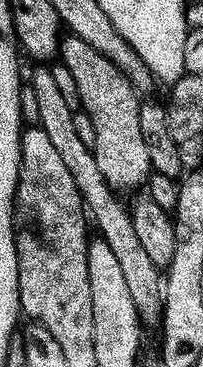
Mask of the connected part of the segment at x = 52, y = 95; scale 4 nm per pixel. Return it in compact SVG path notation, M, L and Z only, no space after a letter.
M46 64L42 66L34 75L29 75L28 84L35 90L37 99L37 109L39 120L37 125L47 134L49 142L56 147L56 153L60 155L60 160L64 160L68 172L72 172L72 180L76 180L76 188L82 193L83 207L94 222L98 225L97 233L116 252L116 261L120 263L120 268L124 272L124 280L128 283L128 292L132 292L132 300L136 300L136 308L143 319L157 319L164 306L164 278L160 273L160 268L152 264L148 252L144 252L144 247L140 244L140 239L136 236L136 228L130 219L130 210L121 202L119 195L104 180L103 173L100 172L99 165L96 164L96 156L91 146L84 144L80 140L80 132L76 132L76 113L72 108L68 108L67 102L63 99L63 94L56 85L55 77L52 76L51 67Z

